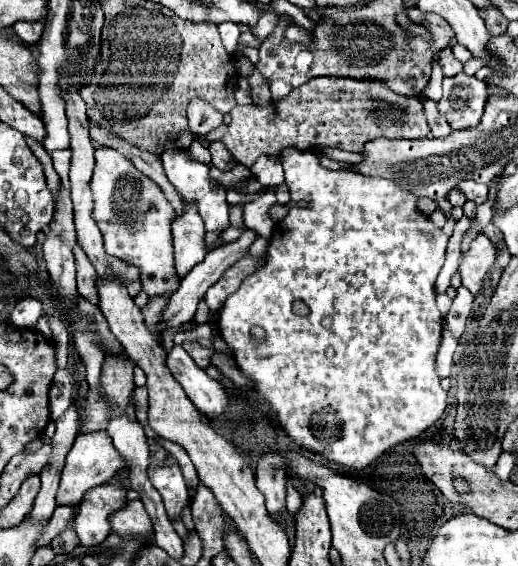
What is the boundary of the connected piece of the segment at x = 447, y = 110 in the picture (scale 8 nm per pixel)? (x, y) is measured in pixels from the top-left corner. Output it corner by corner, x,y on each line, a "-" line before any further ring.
464,72
444,78
442,94
442,116
448,118
450,128
474,128
478,126
484,104
488,100
486,84
476,76
466,76

